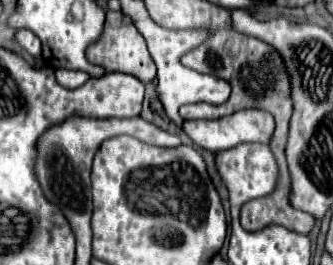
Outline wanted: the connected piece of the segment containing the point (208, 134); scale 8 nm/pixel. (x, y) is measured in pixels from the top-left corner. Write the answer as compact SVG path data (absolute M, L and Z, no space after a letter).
M241 110L219 120L183 122L183 130L197 146L221 152L245 142L269 144L275 124L271 114L265 114L263 110Z

